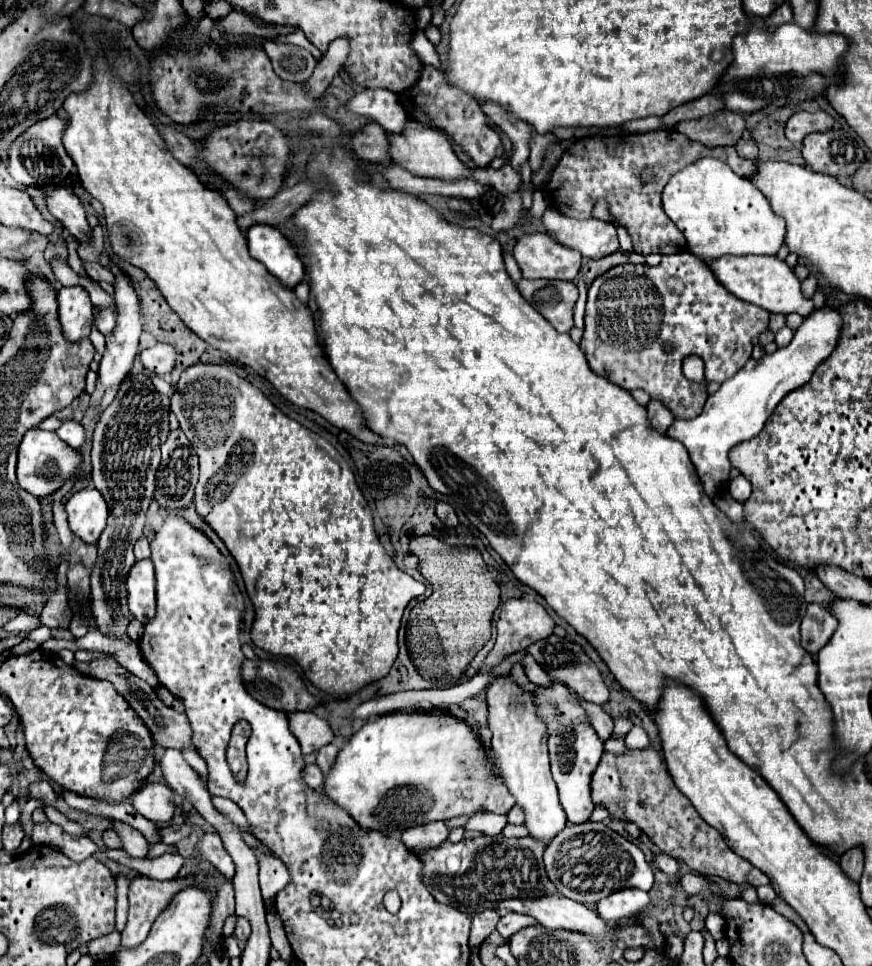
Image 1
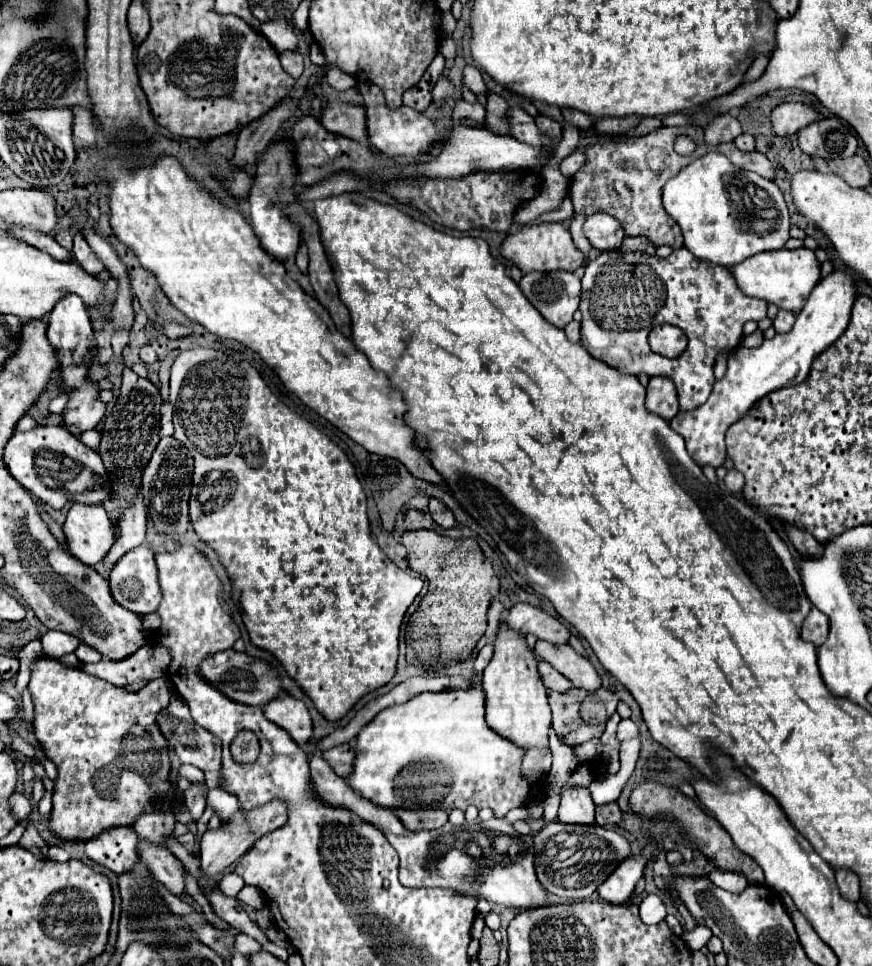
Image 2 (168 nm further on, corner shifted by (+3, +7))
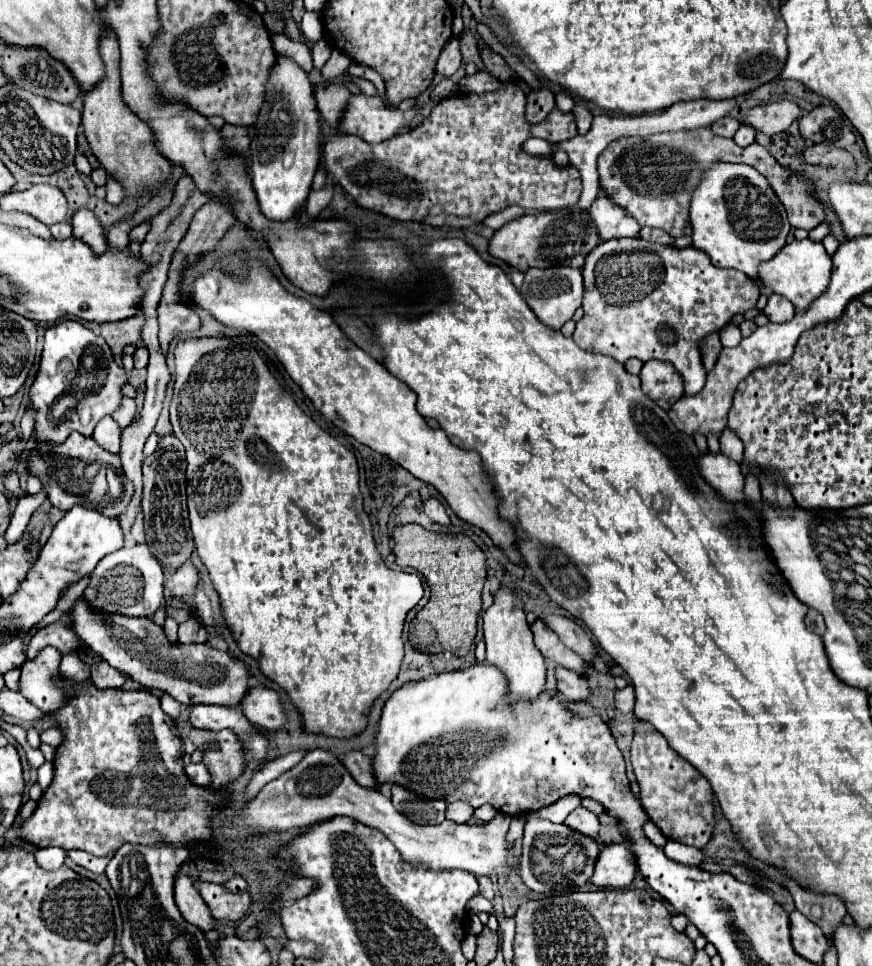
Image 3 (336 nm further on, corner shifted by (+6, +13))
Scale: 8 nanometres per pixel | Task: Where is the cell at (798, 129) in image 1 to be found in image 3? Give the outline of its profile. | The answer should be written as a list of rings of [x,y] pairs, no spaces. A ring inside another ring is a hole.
[[[782,99],[782,101],[772,101],[766,105],[752,107],[746,113],[746,123],[766,135],[776,135],[786,131],[796,119],[800,119],[800,115],[802,111],[794,101]]]

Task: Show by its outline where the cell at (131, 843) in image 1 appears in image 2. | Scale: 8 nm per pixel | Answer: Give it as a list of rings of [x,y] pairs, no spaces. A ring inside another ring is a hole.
[[[141,843],[141,859],[149,865],[153,877],[167,887],[169,893],[185,897],[185,869],[181,861],[165,847],[151,847],[151,843]]]

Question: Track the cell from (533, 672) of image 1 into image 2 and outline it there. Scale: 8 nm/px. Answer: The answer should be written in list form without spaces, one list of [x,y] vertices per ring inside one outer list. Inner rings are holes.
[[[539,659],[539,673],[543,677],[543,685],[549,689],[549,691],[557,691],[557,693],[565,693],[569,689],[573,689],[573,683],[567,681],[565,675],[561,675],[557,669],[553,669],[547,661]]]

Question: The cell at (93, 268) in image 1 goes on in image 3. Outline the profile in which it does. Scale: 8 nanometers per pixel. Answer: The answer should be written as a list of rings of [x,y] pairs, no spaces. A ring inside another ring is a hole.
[[[78,209],[72,217],[72,227],[74,227],[74,237],[84,241],[86,245],[90,245],[90,249],[96,255],[100,255],[108,249],[104,231],[90,209]]]

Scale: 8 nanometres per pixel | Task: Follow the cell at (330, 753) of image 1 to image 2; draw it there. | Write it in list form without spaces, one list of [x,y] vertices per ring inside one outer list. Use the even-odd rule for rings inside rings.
[[[343,743],[337,745],[329,751],[323,753],[323,759],[327,759],[327,763],[333,767],[333,771],[339,777],[349,777],[353,771],[353,761],[355,761],[355,747],[351,743]]]

